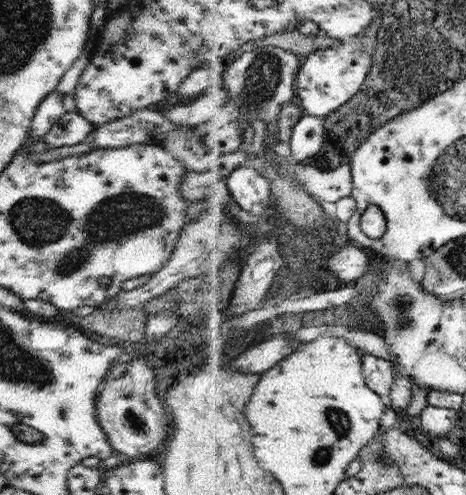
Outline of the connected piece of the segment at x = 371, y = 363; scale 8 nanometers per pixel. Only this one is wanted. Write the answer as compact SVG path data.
M365 352L366 382L383 397L390 398L396 383L395 364L380 356Z

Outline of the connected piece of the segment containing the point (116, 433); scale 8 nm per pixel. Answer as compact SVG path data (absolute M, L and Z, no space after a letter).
M144 358L134 359L118 379L107 379L96 401L97 419L114 452L126 461L139 459L162 444L167 436L167 409L156 390L156 375Z

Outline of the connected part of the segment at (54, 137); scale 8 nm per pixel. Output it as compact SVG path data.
M66 111L42 139L48 148L72 146L89 139L94 126L77 111Z

